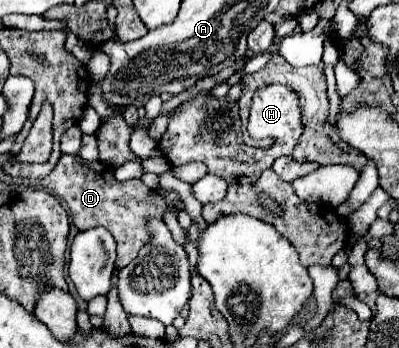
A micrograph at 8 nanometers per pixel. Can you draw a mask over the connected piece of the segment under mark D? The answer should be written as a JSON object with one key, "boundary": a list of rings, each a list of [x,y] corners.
{"boundary":[[[61,154],[53,172],[45,180],[39,180],[39,182],[45,182],[43,188],[49,188],[53,194],[57,194],[59,198],[63,198],[67,202],[73,224],[81,232],[89,230],[93,226],[103,226],[113,234],[113,238],[117,240],[115,266],[123,268],[149,242],[147,222],[153,218],[163,220],[163,214],[165,214],[169,202],[155,190],[149,190],[141,180],[117,182],[113,172],[115,172],[115,168],[109,164],[103,164],[103,162],[85,164],[83,160],[79,160],[79,156]]]}

